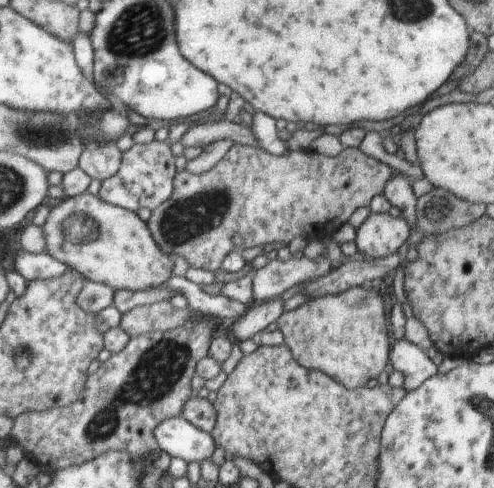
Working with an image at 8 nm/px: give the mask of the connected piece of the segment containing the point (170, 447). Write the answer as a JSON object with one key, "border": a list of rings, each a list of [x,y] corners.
{"border":[[[184,416],[162,421],[156,426],[154,436],[166,454],[180,457],[187,463],[210,459],[216,448],[214,435],[190,424]]]}

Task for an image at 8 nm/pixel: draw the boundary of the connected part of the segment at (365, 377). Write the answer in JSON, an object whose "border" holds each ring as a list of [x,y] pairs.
{"border":[[[369,286],[350,287],[337,295],[310,299],[294,310],[282,313],[273,327],[283,334],[283,343],[291,350],[294,360],[300,366],[322,370],[336,382],[342,382],[342,386],[346,386],[346,388],[364,387],[369,380],[377,379],[389,368],[387,358],[391,346],[388,342],[387,332],[390,325],[387,313],[383,310],[380,293],[374,292]]]}

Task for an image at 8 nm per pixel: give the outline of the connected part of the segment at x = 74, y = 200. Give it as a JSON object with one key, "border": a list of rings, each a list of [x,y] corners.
{"border":[[[89,192],[64,198],[61,204],[51,209],[50,216],[42,228],[47,238],[46,252],[71,269],[80,271],[86,280],[106,284],[114,291],[155,289],[169,280],[174,268],[174,262],[170,260],[171,256],[166,256],[165,251],[158,246],[148,223],[145,223],[137,213],[104,202]]]}

